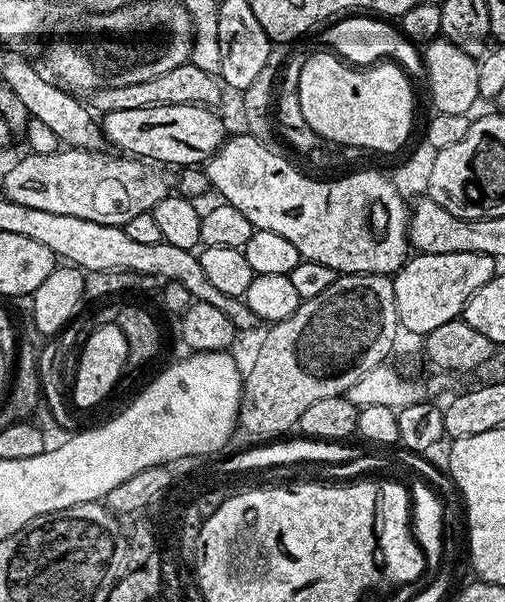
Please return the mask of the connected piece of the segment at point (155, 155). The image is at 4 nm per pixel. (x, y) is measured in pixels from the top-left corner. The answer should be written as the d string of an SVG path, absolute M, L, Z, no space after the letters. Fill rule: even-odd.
M181 104L180 106L148 106L140 110L112 110L101 117L100 127L107 145L115 144L119 153L130 158L141 158L159 165L202 166L222 147L228 131L220 117L209 107L201 104Z

